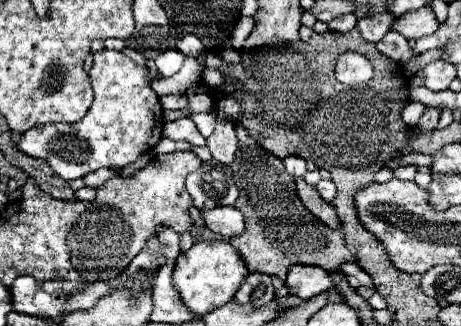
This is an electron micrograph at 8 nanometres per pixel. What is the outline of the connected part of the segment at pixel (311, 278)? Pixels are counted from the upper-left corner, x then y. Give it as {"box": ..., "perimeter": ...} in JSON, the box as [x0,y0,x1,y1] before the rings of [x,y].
{"box":[285,264,333,300],"perimeter":[[[295,264],[293,268],[289,268],[285,284],[289,286],[289,294],[299,296],[303,300],[309,300],[333,288],[333,280],[327,270],[303,264]]]}

